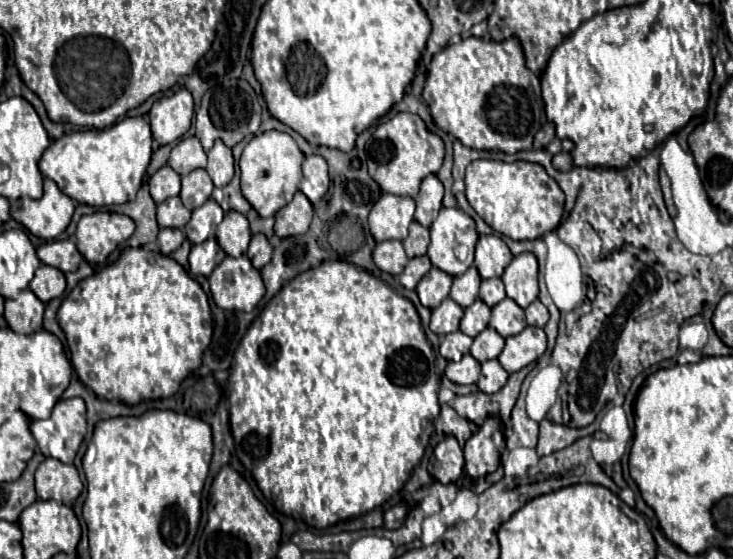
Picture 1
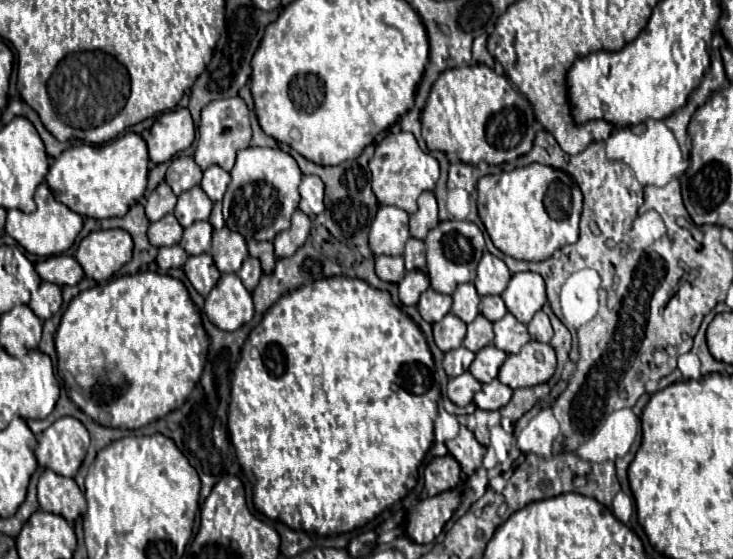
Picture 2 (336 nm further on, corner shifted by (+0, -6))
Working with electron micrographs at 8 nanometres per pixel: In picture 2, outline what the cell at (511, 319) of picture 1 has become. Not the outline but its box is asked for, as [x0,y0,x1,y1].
[493,313,529,353]

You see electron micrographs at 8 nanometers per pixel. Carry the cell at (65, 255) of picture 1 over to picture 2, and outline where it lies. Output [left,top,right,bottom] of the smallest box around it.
[35,255,83,287]

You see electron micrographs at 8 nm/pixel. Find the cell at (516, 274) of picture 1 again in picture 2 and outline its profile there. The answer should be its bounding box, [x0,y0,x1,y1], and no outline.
[501,273,547,323]

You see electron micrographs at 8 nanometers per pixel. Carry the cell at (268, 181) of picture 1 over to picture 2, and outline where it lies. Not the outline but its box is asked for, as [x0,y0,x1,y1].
[223,147,303,241]

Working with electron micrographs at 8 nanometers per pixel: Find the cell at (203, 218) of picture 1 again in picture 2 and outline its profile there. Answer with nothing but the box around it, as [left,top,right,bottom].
[179,221,213,255]

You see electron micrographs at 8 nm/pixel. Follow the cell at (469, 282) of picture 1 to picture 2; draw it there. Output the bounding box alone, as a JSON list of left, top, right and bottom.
[451,283,479,323]

